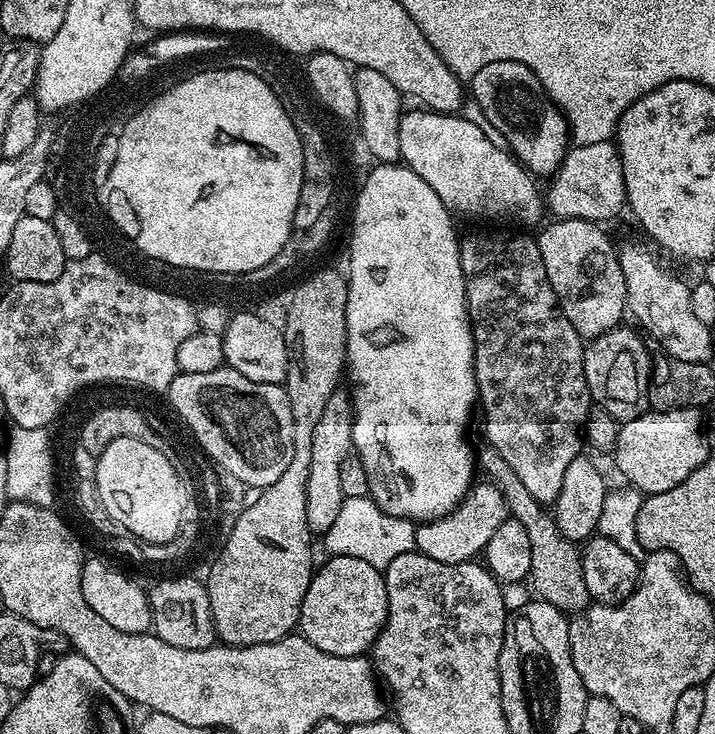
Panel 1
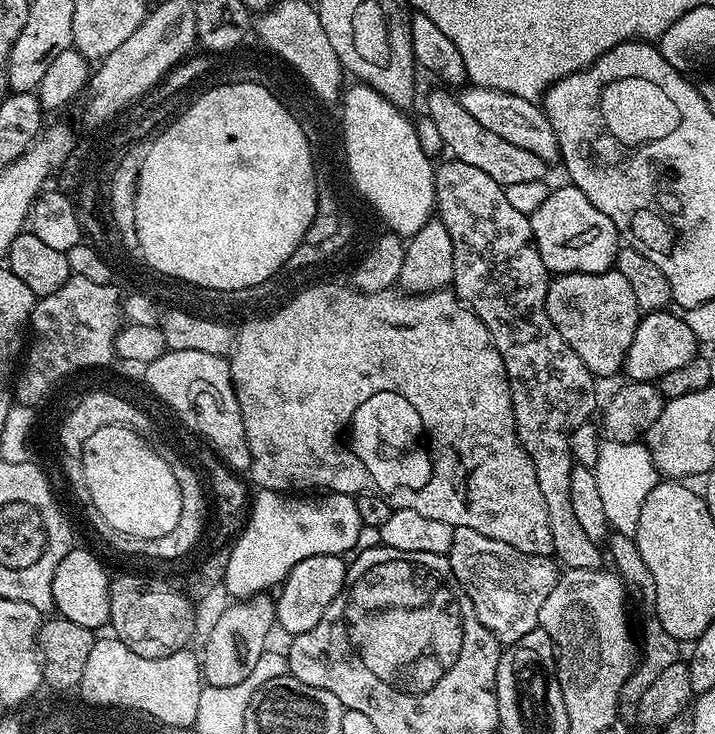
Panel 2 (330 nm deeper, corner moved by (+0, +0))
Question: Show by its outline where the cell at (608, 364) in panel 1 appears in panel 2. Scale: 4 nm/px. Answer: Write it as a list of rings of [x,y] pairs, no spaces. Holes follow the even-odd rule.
[[[561,272],[553,275],[548,282],[544,309],[558,334],[566,338],[574,354],[578,354],[592,371],[593,377],[612,376],[623,369],[624,355],[630,342],[634,342],[634,330],[642,310],[630,290],[630,282],[626,282],[620,272]]]

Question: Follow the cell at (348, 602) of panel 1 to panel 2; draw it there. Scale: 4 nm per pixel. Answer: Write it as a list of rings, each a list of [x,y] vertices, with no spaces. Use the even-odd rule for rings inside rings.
[[[314,554],[314,558],[302,558],[302,562],[298,562],[298,566],[290,570],[284,583],[279,585],[280,596],[275,597],[276,624],[279,631],[281,628],[282,631],[288,632],[289,637],[317,631],[329,615],[328,607],[335,600],[337,603],[341,599],[347,573],[348,564],[345,563],[343,556]],[[324,615],[326,615],[325,620]]]

